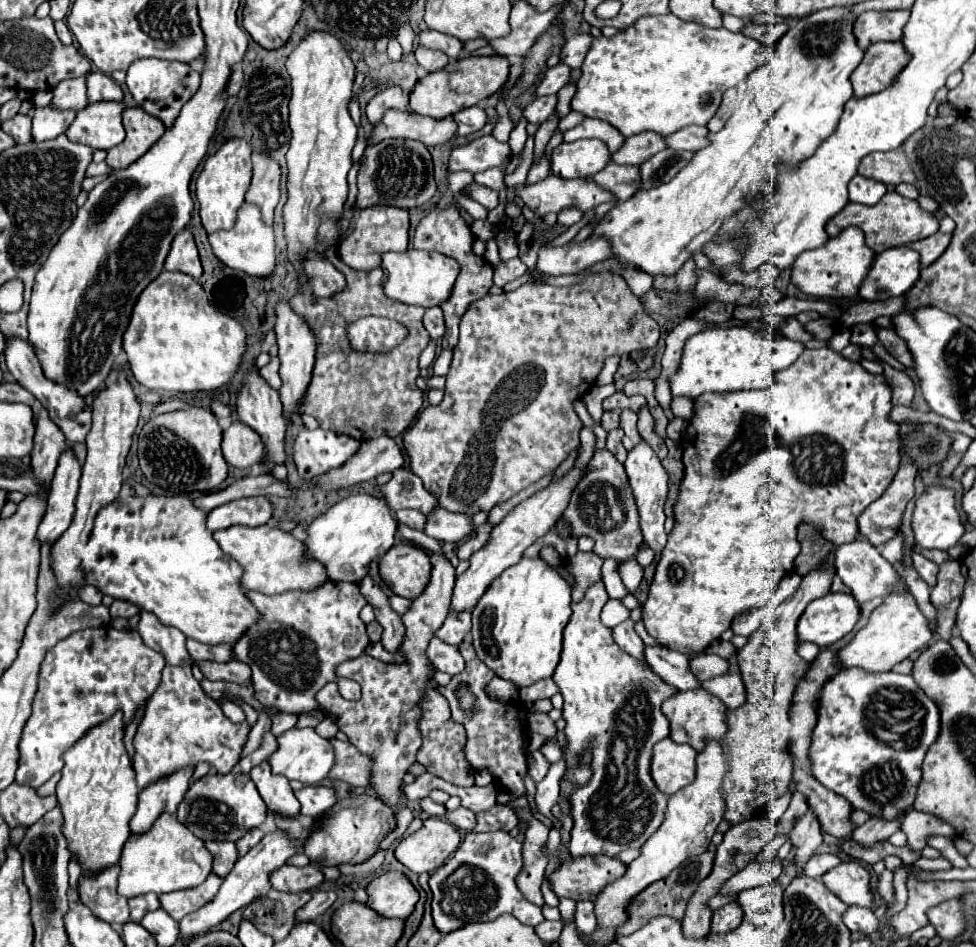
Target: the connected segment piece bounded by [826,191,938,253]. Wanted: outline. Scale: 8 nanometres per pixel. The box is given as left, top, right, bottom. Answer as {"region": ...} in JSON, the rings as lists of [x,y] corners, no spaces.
{"region":[[[896,191],[886,193],[878,205],[860,205],[860,203],[848,203],[838,215],[834,215],[834,219],[830,219],[830,223],[826,225],[826,233],[830,237],[836,237],[842,229],[856,225],[864,231],[866,235],[866,245],[878,253],[878,251],[886,251],[890,247],[898,247],[898,245],[906,245],[924,237],[930,237],[938,231],[938,219],[932,213],[926,213],[920,209],[918,201],[906,199],[902,195],[898,195]]]}

